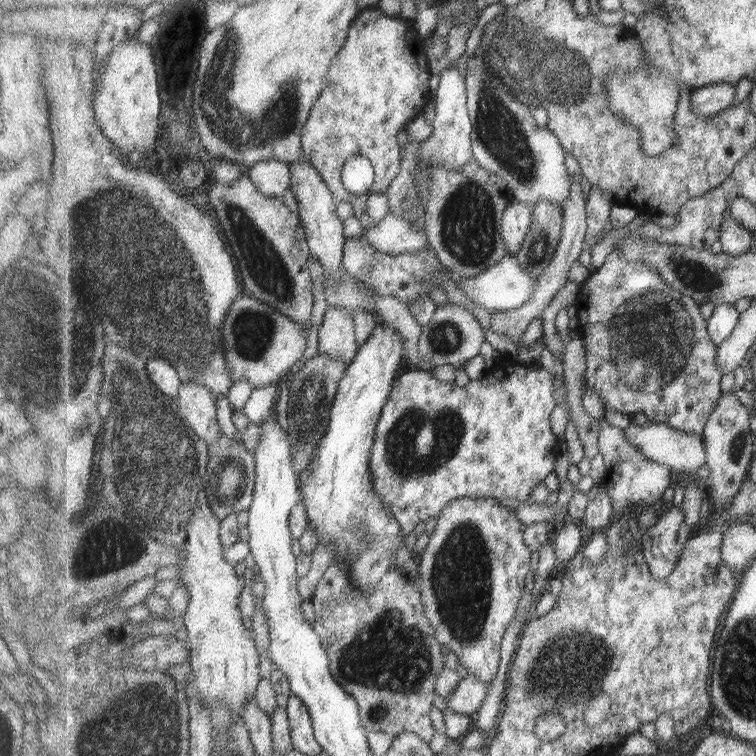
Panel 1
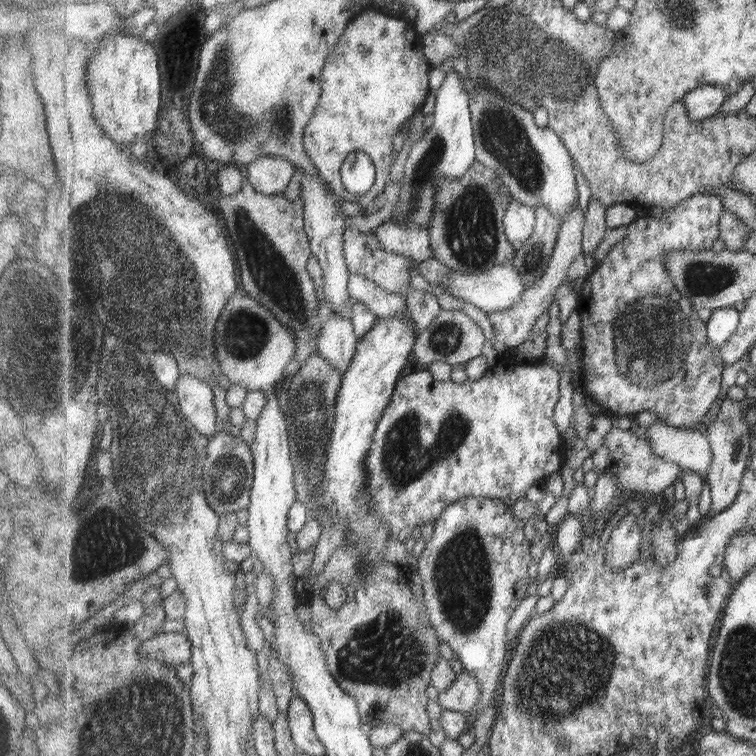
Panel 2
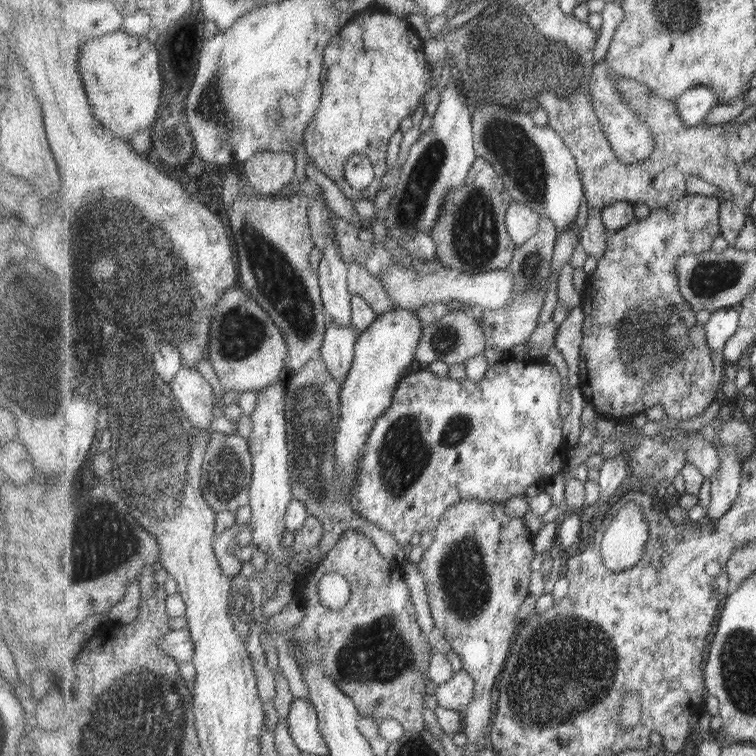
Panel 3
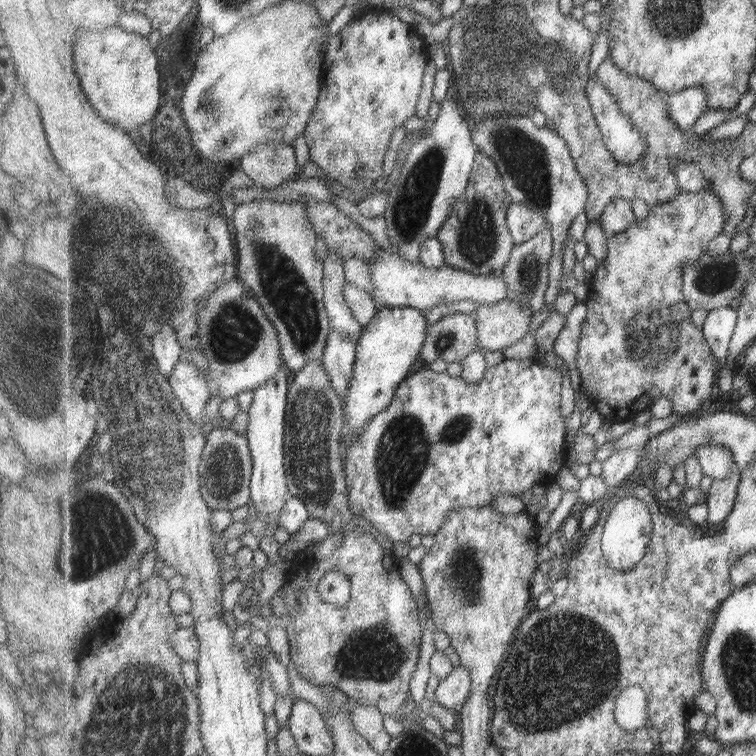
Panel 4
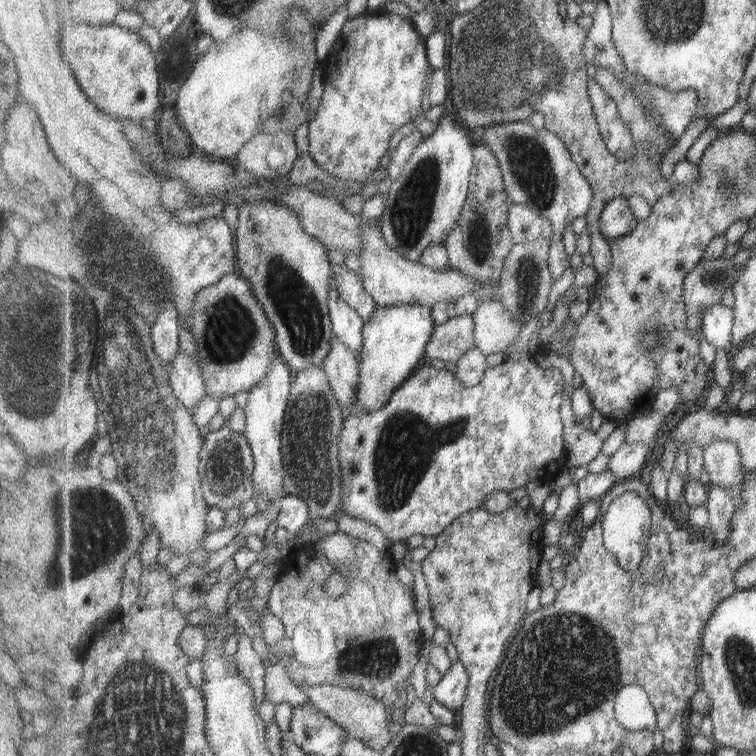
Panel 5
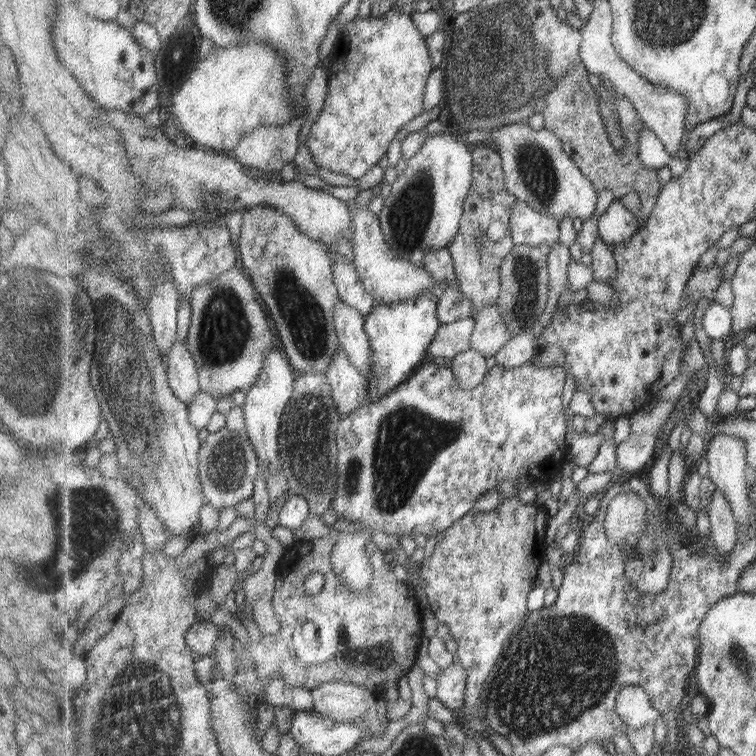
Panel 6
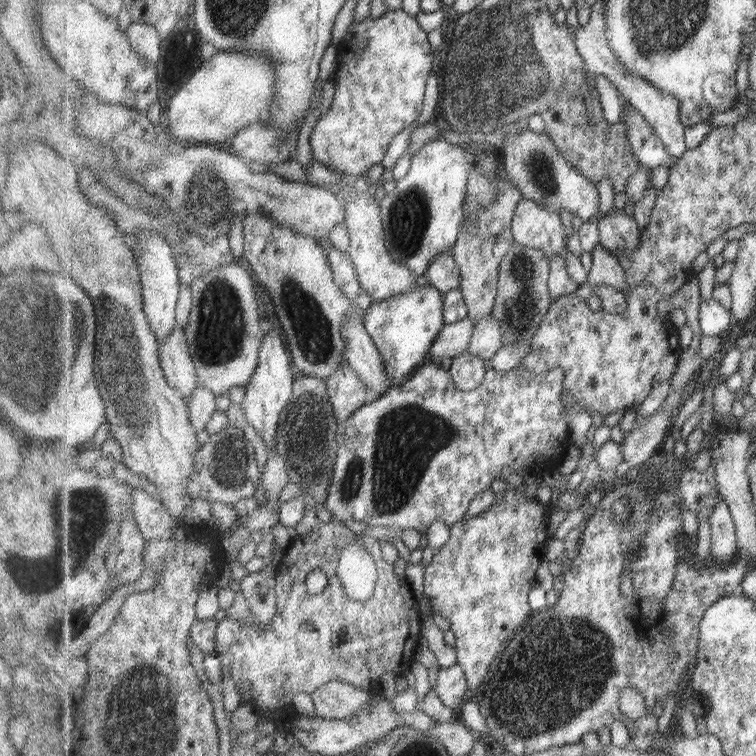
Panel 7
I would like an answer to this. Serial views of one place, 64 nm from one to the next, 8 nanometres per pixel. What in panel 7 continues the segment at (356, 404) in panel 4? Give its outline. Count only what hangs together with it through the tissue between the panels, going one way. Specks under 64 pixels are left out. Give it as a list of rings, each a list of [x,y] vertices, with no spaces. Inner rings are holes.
[[[422,283],[405,294],[375,302],[366,310],[364,326],[379,347],[387,376],[395,385],[406,380],[417,366],[422,366],[427,354],[430,354],[430,348],[446,326],[442,294],[431,283]]]

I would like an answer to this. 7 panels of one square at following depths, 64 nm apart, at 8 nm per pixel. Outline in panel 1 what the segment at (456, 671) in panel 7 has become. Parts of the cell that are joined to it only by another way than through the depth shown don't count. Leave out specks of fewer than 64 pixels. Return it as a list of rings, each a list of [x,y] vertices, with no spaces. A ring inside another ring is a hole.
[[[467,674],[457,691],[447,699],[447,708],[457,714],[474,716],[487,698],[487,683],[473,674]]]

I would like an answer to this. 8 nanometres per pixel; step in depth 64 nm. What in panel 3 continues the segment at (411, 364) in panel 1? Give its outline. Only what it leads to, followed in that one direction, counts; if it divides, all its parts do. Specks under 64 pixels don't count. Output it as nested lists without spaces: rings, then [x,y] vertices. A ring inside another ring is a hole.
[[[361,263],[348,265],[348,287],[352,294],[364,298],[378,315],[399,308],[382,285],[382,282],[373,277],[367,267],[363,267]]]

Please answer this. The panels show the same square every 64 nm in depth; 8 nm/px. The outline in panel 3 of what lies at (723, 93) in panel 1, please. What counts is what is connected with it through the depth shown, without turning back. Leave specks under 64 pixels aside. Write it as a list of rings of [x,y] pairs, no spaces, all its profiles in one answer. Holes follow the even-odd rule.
[[[693,87],[687,90],[683,96],[673,100],[673,103],[685,124],[696,127],[702,124],[717,104],[720,104],[720,100],[712,88]]]

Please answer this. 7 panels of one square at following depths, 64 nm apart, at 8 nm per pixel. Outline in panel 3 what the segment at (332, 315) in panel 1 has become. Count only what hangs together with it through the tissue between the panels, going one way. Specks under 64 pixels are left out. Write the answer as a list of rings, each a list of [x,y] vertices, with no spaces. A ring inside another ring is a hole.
[[[330,320],[319,356],[327,363],[331,374],[341,384],[354,366],[358,336],[354,328],[339,326]]]

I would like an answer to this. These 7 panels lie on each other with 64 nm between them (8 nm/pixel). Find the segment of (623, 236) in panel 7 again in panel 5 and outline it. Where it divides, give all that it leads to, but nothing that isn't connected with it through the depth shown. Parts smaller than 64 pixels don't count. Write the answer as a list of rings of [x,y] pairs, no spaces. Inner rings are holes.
[[[619,198],[611,200],[597,225],[597,230],[609,240],[617,240],[629,236],[637,228],[639,220],[635,218],[629,200]]]

